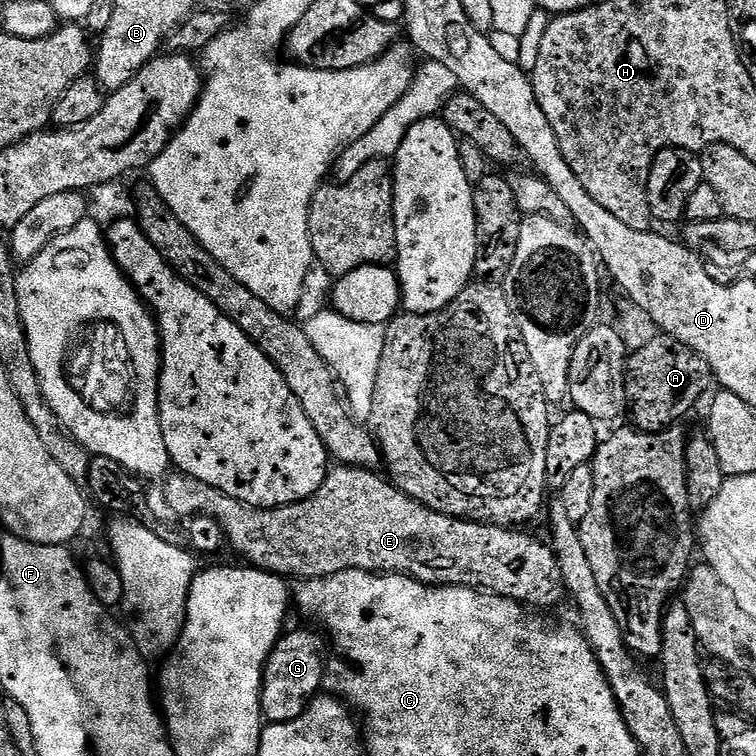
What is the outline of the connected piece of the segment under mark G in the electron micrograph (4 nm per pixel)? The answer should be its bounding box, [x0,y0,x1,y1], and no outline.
[260,628,330,724]

